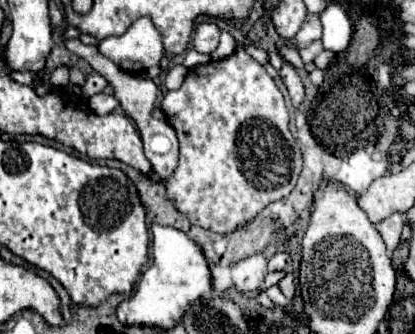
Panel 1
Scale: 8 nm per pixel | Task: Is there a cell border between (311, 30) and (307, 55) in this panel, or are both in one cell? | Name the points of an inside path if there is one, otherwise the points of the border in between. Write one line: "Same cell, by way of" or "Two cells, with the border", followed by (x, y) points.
Two cells, with the border (294, 44), (296, 44), (297, 46), (301, 46), (301, 48), (303, 48), (303, 46), (309, 46), (311, 42), (315, 42), (315, 40), (321, 39)

